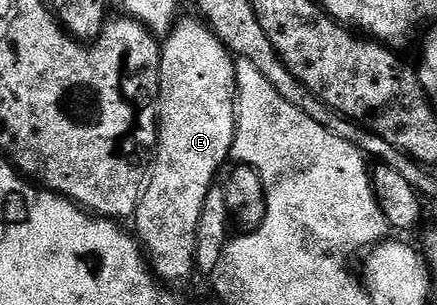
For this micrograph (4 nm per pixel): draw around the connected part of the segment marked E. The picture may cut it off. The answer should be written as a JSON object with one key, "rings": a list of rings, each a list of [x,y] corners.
{"rings":[[[192,17],[174,21],[172,30],[163,38],[157,149],[141,192],[141,203],[131,219],[135,237],[154,275],[165,284],[185,282],[195,274],[199,216],[209,190],[218,181],[221,165],[230,161],[237,127],[234,55],[206,22]]]}

